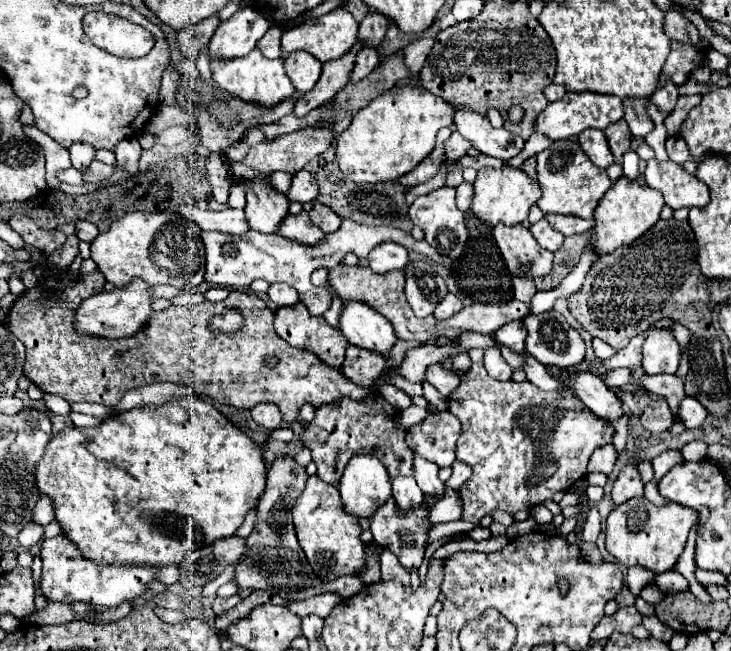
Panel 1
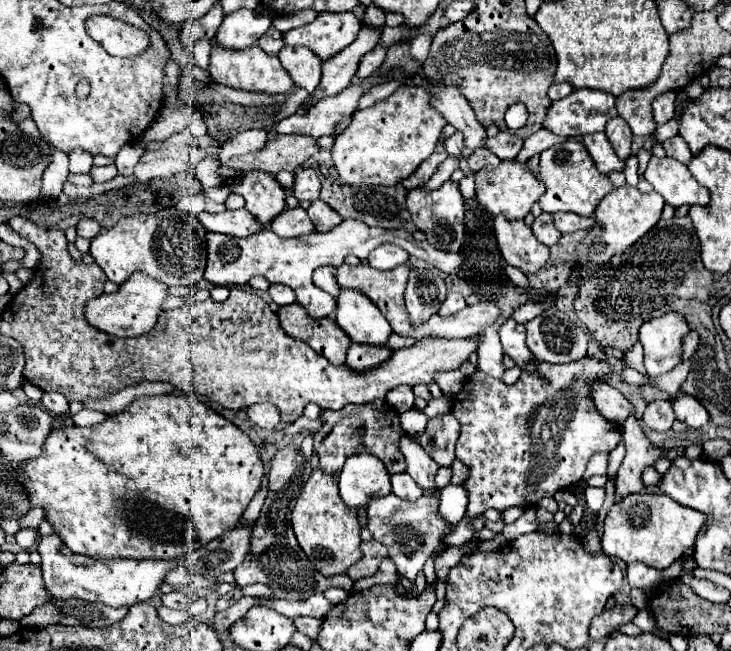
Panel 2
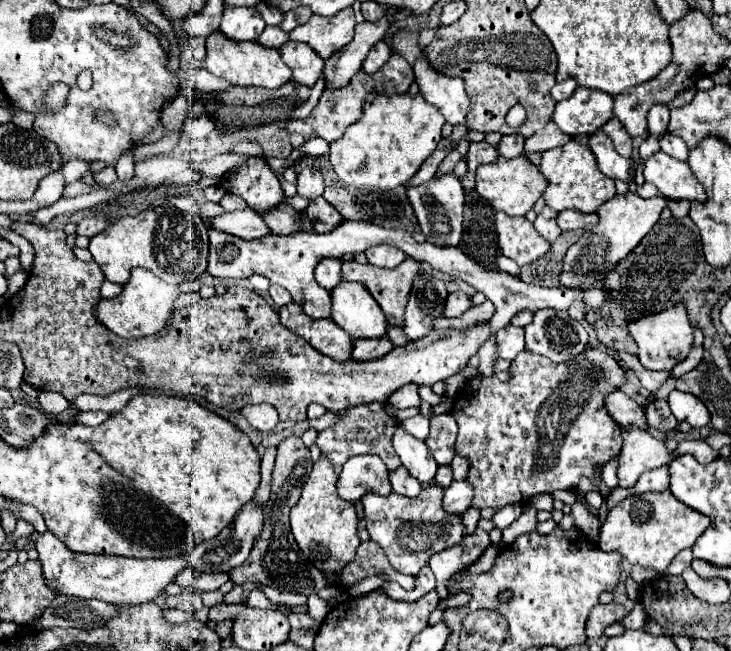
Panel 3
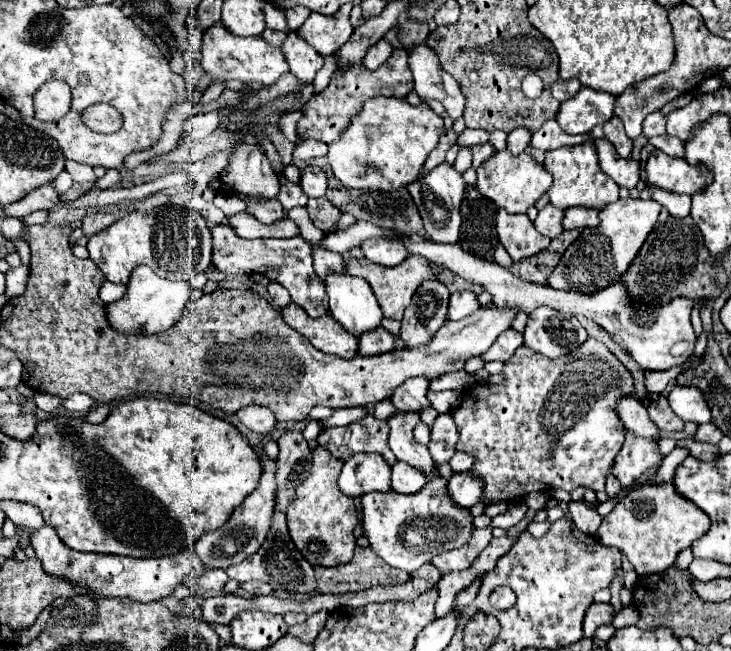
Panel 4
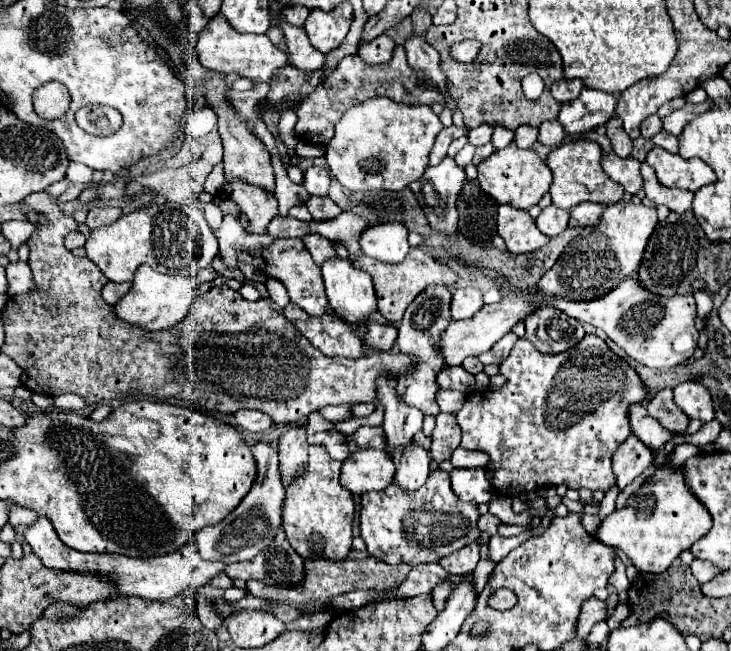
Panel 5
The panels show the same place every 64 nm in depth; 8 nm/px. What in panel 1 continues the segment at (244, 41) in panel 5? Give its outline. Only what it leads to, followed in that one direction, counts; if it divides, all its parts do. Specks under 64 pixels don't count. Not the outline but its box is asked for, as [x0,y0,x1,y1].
[212,48,296,106]

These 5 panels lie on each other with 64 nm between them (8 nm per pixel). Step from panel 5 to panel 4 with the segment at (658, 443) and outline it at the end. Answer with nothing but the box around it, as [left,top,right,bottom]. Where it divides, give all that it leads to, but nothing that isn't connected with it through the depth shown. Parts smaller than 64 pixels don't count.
[616,396,658,440]

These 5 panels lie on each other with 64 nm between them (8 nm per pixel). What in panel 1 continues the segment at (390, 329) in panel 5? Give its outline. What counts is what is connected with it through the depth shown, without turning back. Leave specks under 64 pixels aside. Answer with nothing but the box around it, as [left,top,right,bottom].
[340,346,388,388]

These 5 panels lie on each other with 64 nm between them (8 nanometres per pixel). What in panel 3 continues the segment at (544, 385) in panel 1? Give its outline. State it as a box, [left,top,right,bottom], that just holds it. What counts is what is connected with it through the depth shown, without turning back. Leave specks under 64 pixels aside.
[498,324,526,360]

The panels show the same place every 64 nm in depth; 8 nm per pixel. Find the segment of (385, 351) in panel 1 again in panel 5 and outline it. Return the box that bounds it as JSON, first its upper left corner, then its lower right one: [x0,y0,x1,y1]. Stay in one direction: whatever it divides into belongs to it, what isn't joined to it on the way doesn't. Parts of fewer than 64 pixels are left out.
[322,258,378,330]

